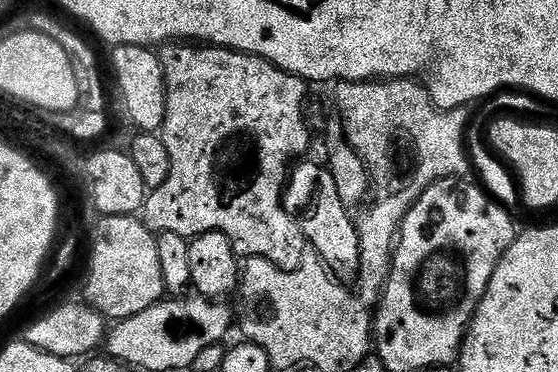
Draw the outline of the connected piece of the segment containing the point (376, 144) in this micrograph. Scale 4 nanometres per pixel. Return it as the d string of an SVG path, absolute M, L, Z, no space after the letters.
M385 79L383 81L365 81L363 83L350 83L340 81L336 87L335 114L339 116L344 127L348 143L361 155L373 172L388 171L392 167L392 146L399 135L405 135L412 142L412 151L416 154L416 168L412 171L412 180L401 191L392 191L384 195L364 216L359 216L360 229L360 265L362 268L363 282L381 282L382 277L392 272L392 253L400 233L400 226L406 213L414 206L416 199L423 191L430 189L443 179L459 179L467 176L470 171L470 151L464 147L464 130L468 127L468 107L456 107L453 111L440 111L432 103L428 91L423 83L414 79Z

